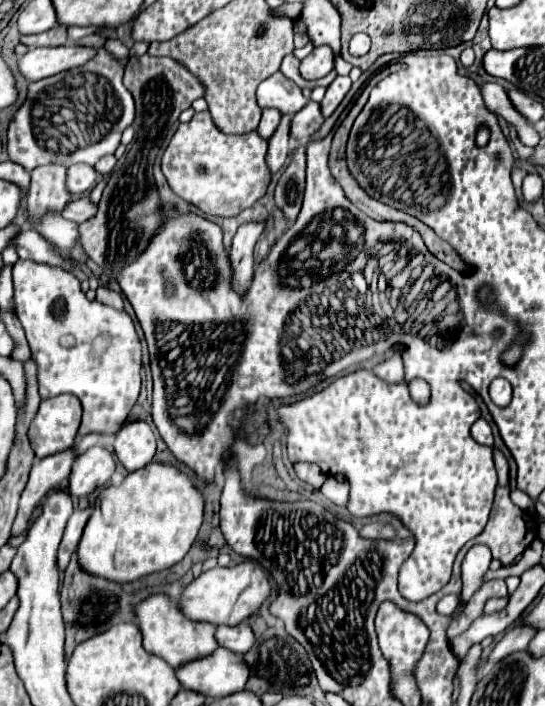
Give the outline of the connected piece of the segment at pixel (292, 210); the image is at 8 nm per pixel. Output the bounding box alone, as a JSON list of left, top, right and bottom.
[275,146,305,222]

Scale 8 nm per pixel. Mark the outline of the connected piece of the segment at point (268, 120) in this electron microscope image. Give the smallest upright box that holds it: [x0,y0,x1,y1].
[257,110,281,140]

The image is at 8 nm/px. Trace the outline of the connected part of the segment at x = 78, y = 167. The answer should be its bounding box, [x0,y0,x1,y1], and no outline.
[67,164,97,194]

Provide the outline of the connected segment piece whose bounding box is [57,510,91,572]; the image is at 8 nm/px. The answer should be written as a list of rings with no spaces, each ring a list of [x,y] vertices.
[[[75,510],[75,514],[69,518],[69,524],[65,528],[65,534],[63,534],[63,540],[61,540],[61,546],[57,552],[57,566],[61,572],[67,568],[71,554],[75,552],[75,548],[79,544],[79,538],[85,528],[85,522],[89,520],[89,514],[91,514],[91,510],[83,510],[83,512]]]

